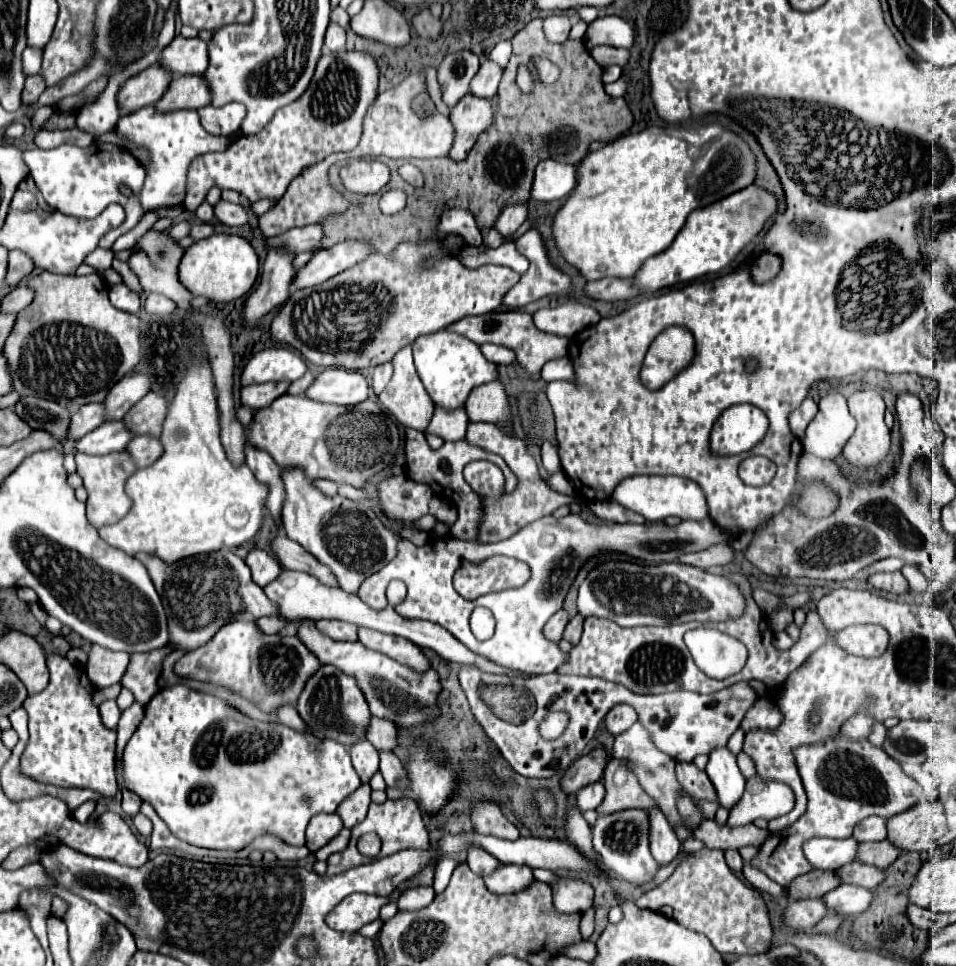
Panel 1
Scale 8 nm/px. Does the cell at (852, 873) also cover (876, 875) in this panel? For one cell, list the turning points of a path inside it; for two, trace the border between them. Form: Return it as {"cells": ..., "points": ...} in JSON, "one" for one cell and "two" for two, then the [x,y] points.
{"cells":"one","points":[[864,871]]}

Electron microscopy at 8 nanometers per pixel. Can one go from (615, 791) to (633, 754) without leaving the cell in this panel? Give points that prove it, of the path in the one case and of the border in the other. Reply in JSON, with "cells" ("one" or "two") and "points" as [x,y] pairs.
{"cells":"two","points":[[610,758],[623,760],[625,763],[631,764],[631,771],[636,775],[642,790],[650,796],[657,806]]}

